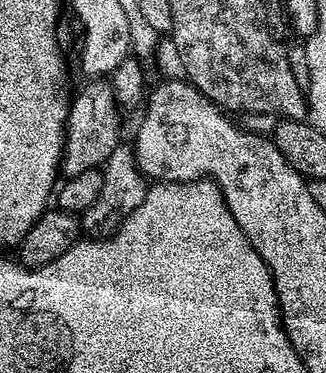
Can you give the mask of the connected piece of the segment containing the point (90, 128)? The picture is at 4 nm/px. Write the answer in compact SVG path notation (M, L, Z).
M93 79L82 92L74 96L68 110L62 157L62 172L65 177L82 174L91 168L100 168L104 160L110 158L110 154L122 140L120 115L122 112L112 93L112 85L103 79Z

